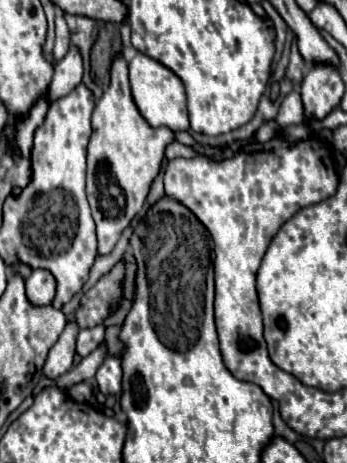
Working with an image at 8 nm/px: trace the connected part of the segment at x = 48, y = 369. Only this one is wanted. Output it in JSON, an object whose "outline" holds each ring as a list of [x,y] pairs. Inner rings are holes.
{"outline":[[[69,322],[63,330],[63,334],[59,336],[59,340],[53,344],[53,348],[49,350],[47,362],[43,366],[43,374],[47,378],[59,378],[63,374],[67,374],[73,368],[73,358],[75,358],[75,344],[77,344],[77,334],[79,334],[79,326],[77,322]]]}

